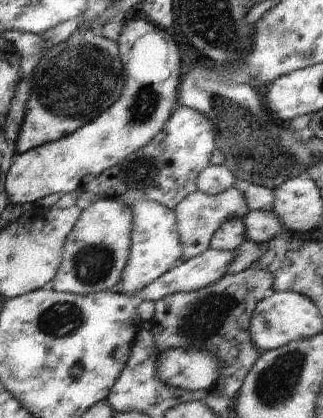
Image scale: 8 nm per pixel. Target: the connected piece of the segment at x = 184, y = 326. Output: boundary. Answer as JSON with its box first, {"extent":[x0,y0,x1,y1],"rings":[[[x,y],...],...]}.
{"extent":[150,267,273,401],"rings":[[[249,267],[235,275],[224,275],[197,291],[174,293],[160,299],[155,303],[153,319],[150,322],[157,352],[163,353],[177,347],[211,351],[219,359],[221,369],[210,390],[233,401],[247,373],[253,369],[261,355],[251,341],[249,324],[254,307],[272,292],[272,287],[273,273]]]}

